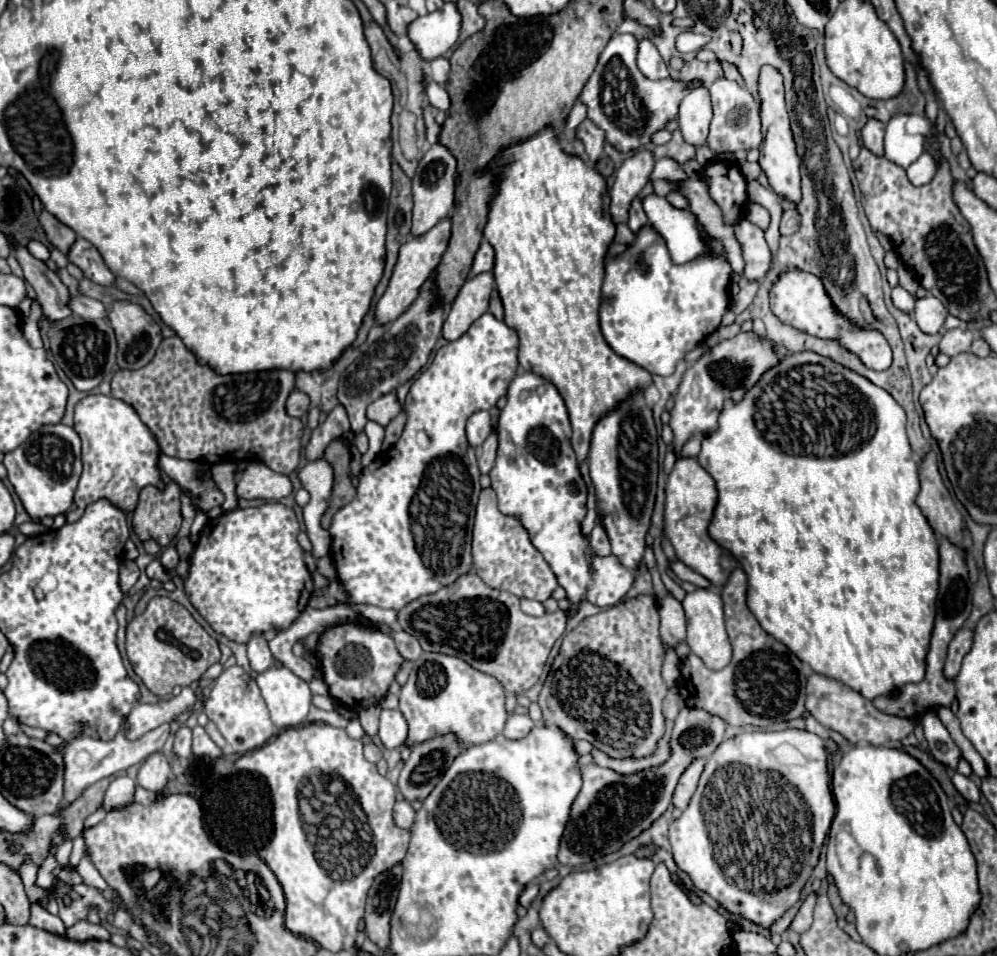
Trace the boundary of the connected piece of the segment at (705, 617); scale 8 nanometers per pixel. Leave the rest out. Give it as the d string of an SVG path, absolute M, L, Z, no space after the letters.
M696 589L684 597L682 607L686 611L686 623L688 623L686 643L692 649L692 653L698 655L708 669L726 667L732 659L732 647L724 625L724 609L722 609L720 593L714 589Z

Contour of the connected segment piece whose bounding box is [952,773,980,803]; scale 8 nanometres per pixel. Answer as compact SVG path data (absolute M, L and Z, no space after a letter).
M956 773L956 775L952 777L952 783L954 783L954 787L960 791L960 795L962 795L966 801L978 803L978 799L980 799L980 789L978 789L968 777Z

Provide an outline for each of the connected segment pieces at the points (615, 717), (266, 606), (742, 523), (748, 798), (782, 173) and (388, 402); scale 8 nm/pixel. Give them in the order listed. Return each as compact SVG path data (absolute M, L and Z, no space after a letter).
M638 595L600 611L594 617L586 617L562 639L560 653L556 655L538 697L538 705L542 707L540 725L554 725L572 741L586 739L612 759L640 759L652 755L658 739L664 735L662 703L668 693L668 687L660 675L666 647L660 639L658 625L658 601L654 595Z
M282 503L236 509L208 519L190 557L190 577L184 587L192 605L216 633L236 643L248 643L256 633L274 627L286 631L296 621L314 591L312 573L296 541L298 533L294 511Z
M812 351L784 355L778 367L772 367L746 391L738 403L726 399L718 417L718 429L702 439L698 463L712 475L718 491L718 503L708 527L710 537L728 549L744 573L748 575L748 607L758 619L760 627L774 639L784 643L798 659L808 663L816 673L846 683L860 691L866 699L888 695L904 683L920 683L926 673L926 653L936 615L938 595L938 543L932 527L926 523L922 509L916 503L920 481L916 461L908 461L912 449L906 437L906 413L896 399L882 387L870 383L866 377L834 363Z
M784 729L784 731L774 731L774 733L770 733L770 731L754 731L754 733L744 731L744 733L738 733L730 739L724 739L716 747L716 751L706 761L706 767L700 775L698 789L694 791L690 805L682 811L680 819L670 823L670 845L674 851L674 861L680 869L684 869L692 877L692 881L698 889L710 893L716 901L722 903L724 909L728 909L734 915L742 915L742 917L754 921L756 925L768 929L786 909L790 909L800 899L800 891L818 863L818 855L820 855L824 839L830 831L834 811L836 811L836 807L834 807L834 799L830 793L830 777L828 777L828 761L826 761L824 741L818 735L802 731L802 729Z
M762 67L760 79L758 79L758 95L760 95L760 117L762 117L762 129L764 129L764 143L760 147L760 167L770 179L770 185L776 193L782 197L788 197L792 203L800 201L800 159L796 153L792 129L790 129L790 117L784 103L784 83L782 73L776 67Z
M392 391L392 393L386 393L380 399L372 401L366 409L366 417L380 423L382 427L386 427L390 423L390 419L394 419L400 411L402 411L402 405L400 405L396 393Z

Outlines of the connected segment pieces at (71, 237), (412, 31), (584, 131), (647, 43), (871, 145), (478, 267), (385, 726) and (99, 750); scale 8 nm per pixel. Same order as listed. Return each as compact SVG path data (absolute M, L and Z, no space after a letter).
M42 209L42 213L40 213L40 223L42 223L42 227L44 227L46 235L48 235L48 241L50 241L56 249L60 249L64 255L68 255L72 243L76 241L76 233L74 233L70 227L62 225L62 223L60 223L54 215L50 215L46 209Z
M444 3L442 9L414 19L408 25L408 37L424 61L442 57L456 45L460 33L460 13L454 3Z
M584 121L578 127L578 137L582 139L590 161L596 163L602 155L602 149L604 149L604 131L598 129L592 121Z
M644 37L638 41L638 69L648 77L648 79L664 79L668 77L668 65L666 61L660 57L658 49L654 47L654 43Z
M870 119L862 127L862 143L874 155L884 155L884 129L886 129L886 125L876 119Z
M482 241L476 255L474 255L474 263L472 263L472 269L470 269L470 275L468 279L484 273L484 271L492 271L494 267L494 249L490 247L488 241Z
M382 709L378 737L382 739L386 749L398 749L406 743L408 723L398 709Z
M164 723L158 729L142 735L136 741L126 739L124 729L121 729L112 741L100 741L100 739L92 739L92 737L86 737L86 735L82 735L78 739L72 739L72 741L62 741L62 737L58 737L58 735L46 735L46 743L50 743L54 747L54 751L62 751L64 767L66 767L66 775L64 775L66 787L64 787L64 797L62 797L62 803L60 803L58 811L66 809L70 803L74 803L86 787L94 785L102 777L110 777L118 771L126 771L128 767L142 763L148 755L160 751L168 733L170 733L170 725Z

